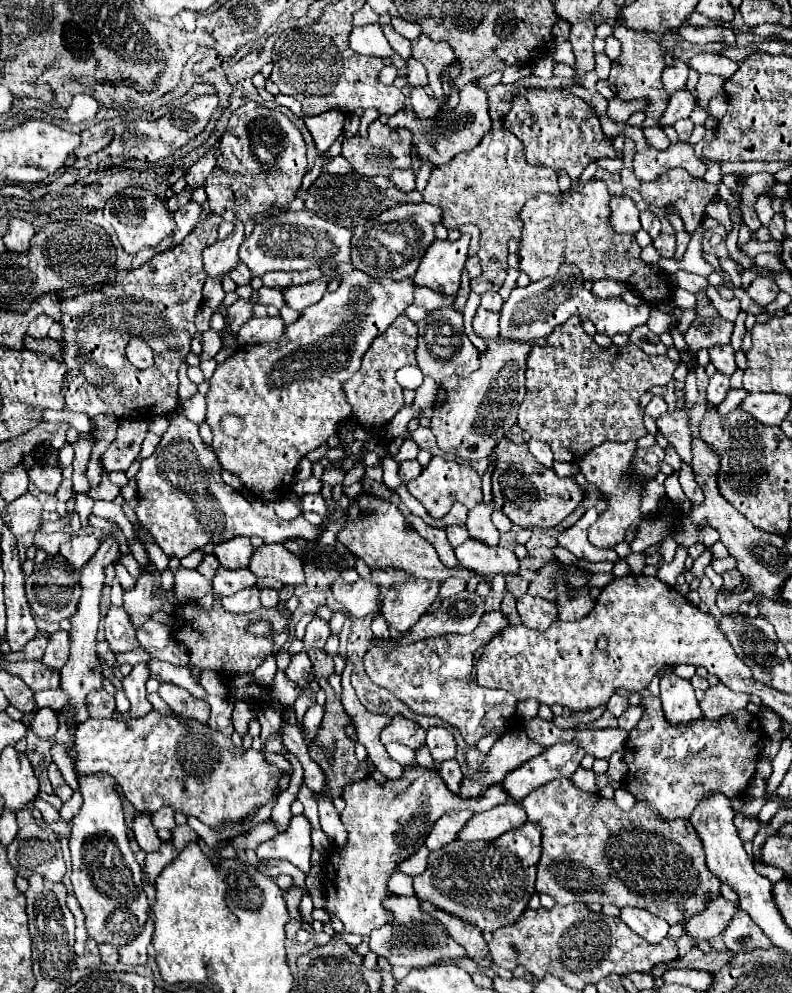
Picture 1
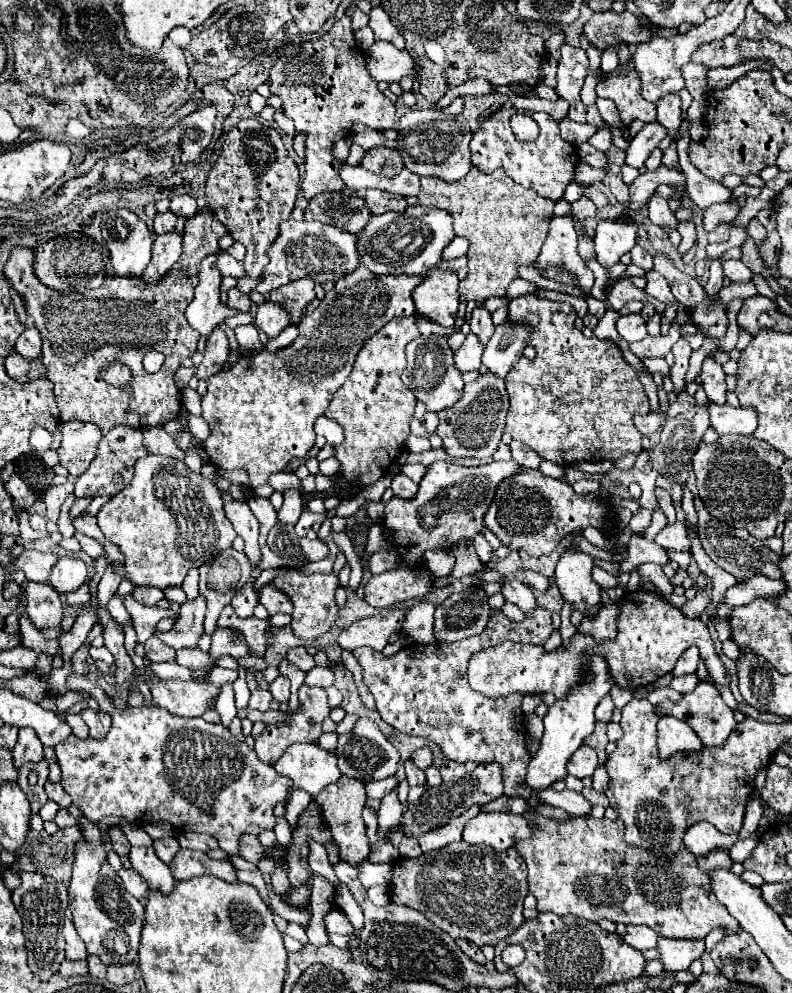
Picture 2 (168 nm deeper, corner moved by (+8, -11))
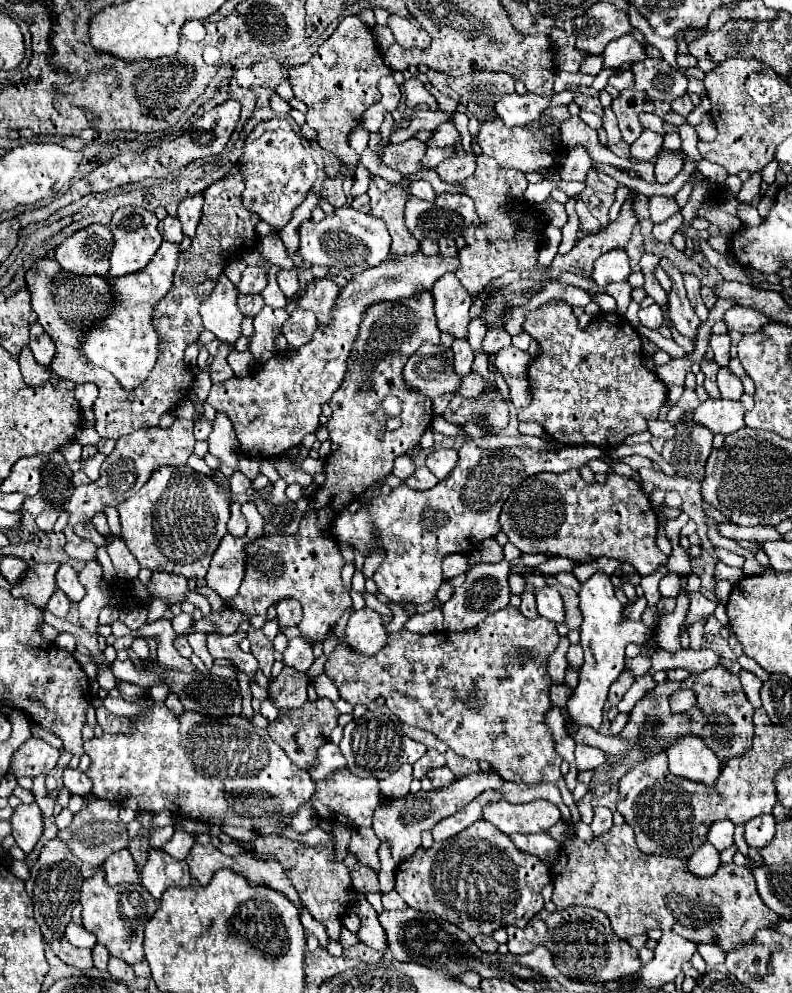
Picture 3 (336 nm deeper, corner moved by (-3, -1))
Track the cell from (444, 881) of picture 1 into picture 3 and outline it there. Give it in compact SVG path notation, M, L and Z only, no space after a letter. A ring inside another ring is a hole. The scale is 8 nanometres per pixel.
M481 820L479 824L465 828L451 840L435 842L433 848L429 850L419 848L411 860L399 864L395 874L395 892L411 908L419 912L433 912L441 920L459 926L463 932L475 938L477 934L493 934L497 928L509 924L517 928L525 928L527 922L539 910L543 910L541 888L549 882L549 878L551 878L549 866L545 866L541 860L535 860L535 856L527 856L525 852L519 852L515 844L511 844L507 834L499 832L493 824Z

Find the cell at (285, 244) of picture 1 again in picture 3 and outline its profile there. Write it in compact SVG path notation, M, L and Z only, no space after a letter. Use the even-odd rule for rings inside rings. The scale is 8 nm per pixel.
M337 208L333 216L325 216L321 222L305 222L301 226L301 246L299 252L305 262L319 266L331 266L339 272L359 274L367 268L379 266L387 260L391 248L391 236L385 222L373 214L365 214L353 208Z

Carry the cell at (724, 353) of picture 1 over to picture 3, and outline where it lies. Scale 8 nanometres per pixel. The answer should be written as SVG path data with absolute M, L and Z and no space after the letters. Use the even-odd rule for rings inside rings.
M719 368L717 386L721 390L721 398L727 398L727 400L739 400L743 394L741 380L735 374L731 374L729 368Z

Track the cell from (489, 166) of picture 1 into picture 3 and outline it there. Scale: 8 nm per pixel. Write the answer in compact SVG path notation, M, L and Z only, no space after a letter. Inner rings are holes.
M481 154L477 158L475 174L459 186L463 186L465 194L473 198L477 206L477 214L481 216L481 226L465 230L463 238L467 240L467 246L459 250L461 268L455 274L467 292L477 296L489 280L503 276L509 270L517 270L521 274L547 272L547 268L537 266L537 256L539 256L537 228L539 226L535 224L531 214L523 214L521 210L517 210L517 206L523 204L523 192L527 188L527 178L523 172L499 168L499 164L491 160L491 156Z

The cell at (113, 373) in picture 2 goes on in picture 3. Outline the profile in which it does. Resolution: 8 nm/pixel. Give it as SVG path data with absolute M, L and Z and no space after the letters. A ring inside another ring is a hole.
M163 242L157 254L153 256L153 260L143 270L117 278L107 276L107 284L113 296L111 310L107 312L107 316L95 320L93 326L85 330L85 334L77 344L79 354L83 354L95 366L109 370L125 390L135 390L139 384L143 384L155 366L159 352L157 350L159 338L151 324L153 308L173 286L177 256L179 256L179 246Z

